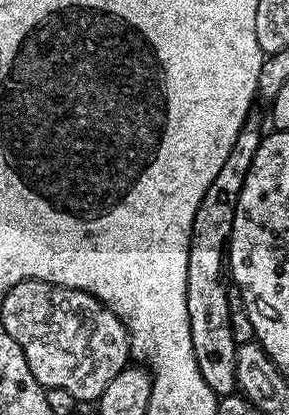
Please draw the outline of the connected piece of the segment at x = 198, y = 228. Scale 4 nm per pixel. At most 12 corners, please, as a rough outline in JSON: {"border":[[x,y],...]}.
{"border":[[248,121],[193,216],[185,296],[193,356],[236,393],[229,243],[261,141]]}

